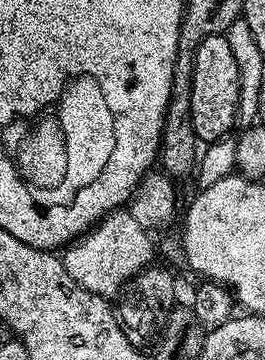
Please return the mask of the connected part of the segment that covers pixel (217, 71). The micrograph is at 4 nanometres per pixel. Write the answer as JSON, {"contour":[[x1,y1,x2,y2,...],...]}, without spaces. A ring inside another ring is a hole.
{"contour":[[226,35,205,37,195,50,193,89,191,90,191,120,196,139,204,144,230,136,231,126,239,119,239,70,229,49]]}

